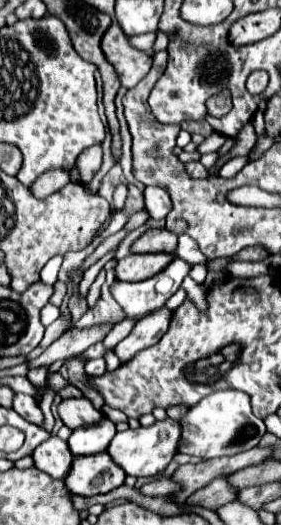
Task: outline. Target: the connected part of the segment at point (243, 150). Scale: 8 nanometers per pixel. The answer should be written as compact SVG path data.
M247 123L247 127L243 127L243 131L237 135L237 145L229 151L229 155L225 155L219 163L217 163L217 167L213 167L213 169L209 169L211 173L217 173L217 169L229 159L229 157L235 157L235 155L249 155L249 151L251 151L251 147L255 145L255 141L257 141L257 135L255 135L255 131L253 131L253 125L251 123Z

